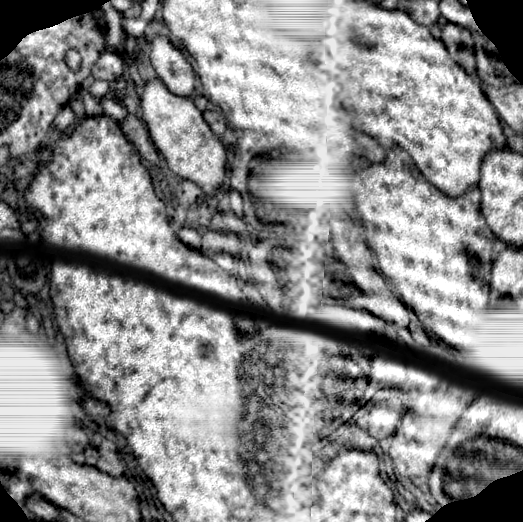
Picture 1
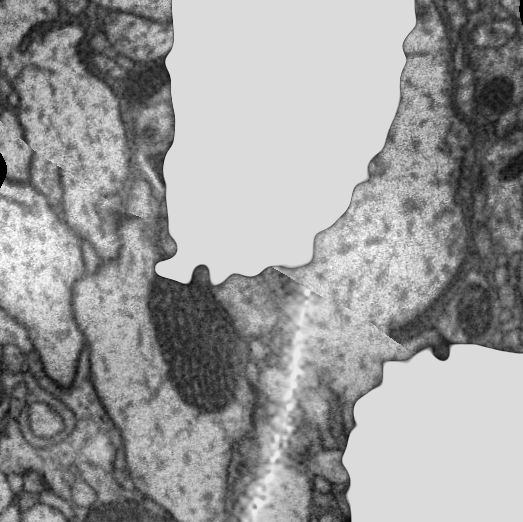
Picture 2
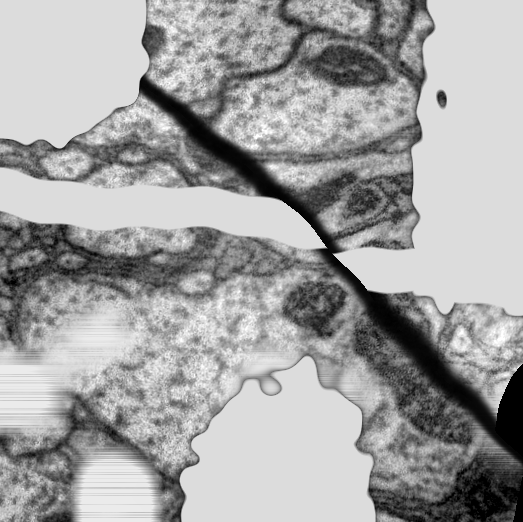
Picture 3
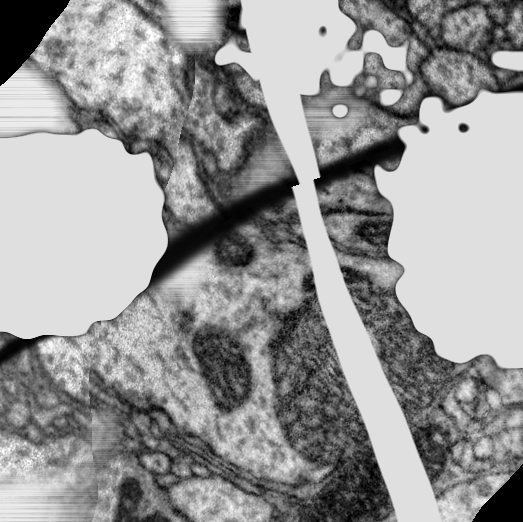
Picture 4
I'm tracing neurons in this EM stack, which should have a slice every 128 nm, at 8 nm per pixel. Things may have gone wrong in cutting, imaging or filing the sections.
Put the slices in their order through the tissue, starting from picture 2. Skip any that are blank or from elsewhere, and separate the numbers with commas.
2, 1, 3, 4

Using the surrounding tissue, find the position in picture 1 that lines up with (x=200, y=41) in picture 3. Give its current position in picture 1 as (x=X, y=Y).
(x=402, y=85)

